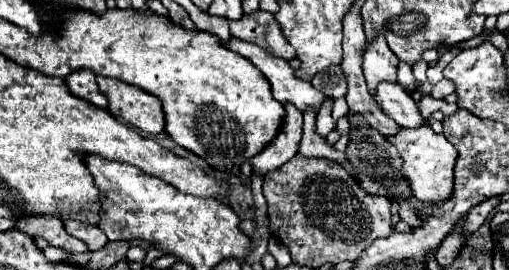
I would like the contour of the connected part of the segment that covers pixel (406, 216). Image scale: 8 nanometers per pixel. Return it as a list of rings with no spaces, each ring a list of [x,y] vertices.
[[[402,201],[402,205],[399,208],[400,220],[407,223],[411,228],[417,228],[422,226],[423,222],[417,218],[414,211],[410,211],[410,203],[408,201]]]

